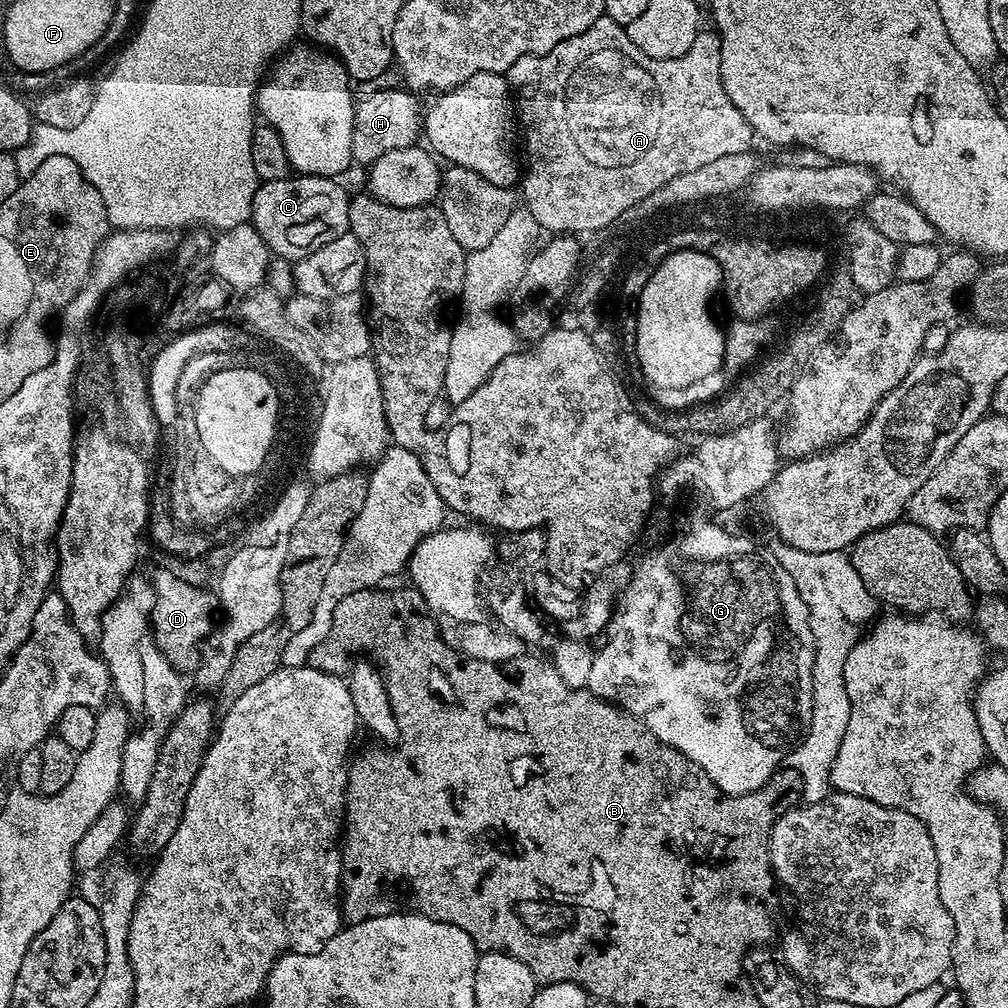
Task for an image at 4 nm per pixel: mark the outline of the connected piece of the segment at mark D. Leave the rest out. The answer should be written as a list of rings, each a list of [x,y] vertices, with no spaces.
[[[160,572],[157,576],[153,575],[151,577],[152,588],[156,592],[156,601],[154,602],[154,610],[152,611],[152,619],[150,621],[150,632],[151,635],[154,637],[154,642],[156,645],[159,646],[161,654],[168,659],[177,669],[180,671],[181,674],[192,674],[195,673],[196,667],[200,665],[200,657],[202,655],[202,645],[205,640],[208,639],[210,633],[213,631],[214,628],[214,620],[212,624],[212,604],[214,608],[214,596],[212,596],[208,592],[203,592],[200,588],[195,588],[194,585],[191,584],[188,580],[183,580],[180,576],[175,576],[172,572]]]

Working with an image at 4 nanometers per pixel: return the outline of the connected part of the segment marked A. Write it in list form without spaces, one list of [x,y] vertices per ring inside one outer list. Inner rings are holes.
[[[606,15],[599,16],[586,30],[582,30],[582,34],[574,34],[574,38],[566,38],[562,42],[558,42],[558,46],[554,46],[554,50],[550,50],[545,56],[523,56],[518,58],[518,62],[514,62],[514,66],[510,66],[506,73],[506,79],[510,85],[510,91],[514,97],[514,108],[518,113],[518,124],[522,129],[522,140],[528,143],[528,164],[526,160],[526,171],[522,176],[522,185],[524,184],[524,200],[523,207],[530,210],[530,214],[534,218],[534,222],[540,229],[548,234],[581,234],[580,232],[600,232],[603,228],[608,228],[620,215],[628,214],[636,204],[642,202],[648,194],[653,194],[654,190],[658,190],[660,186],[677,178],[678,175],[684,174],[684,168],[697,169],[704,166],[708,162],[717,161],[718,158],[725,157],[726,154],[742,154],[749,151],[753,147],[754,133],[752,127],[744,118],[736,106],[730,102],[730,98],[724,89],[724,79],[722,78],[722,70],[720,69],[720,37],[715,31],[702,30],[698,34],[698,38],[694,38],[694,46],[690,46],[690,50],[686,50],[686,54],[682,54],[682,58],[670,58],[669,60],[659,60],[658,58],[650,58],[650,54],[642,54],[642,50],[638,50],[638,46],[634,46],[634,42],[630,42],[625,25],[614,22]]]

